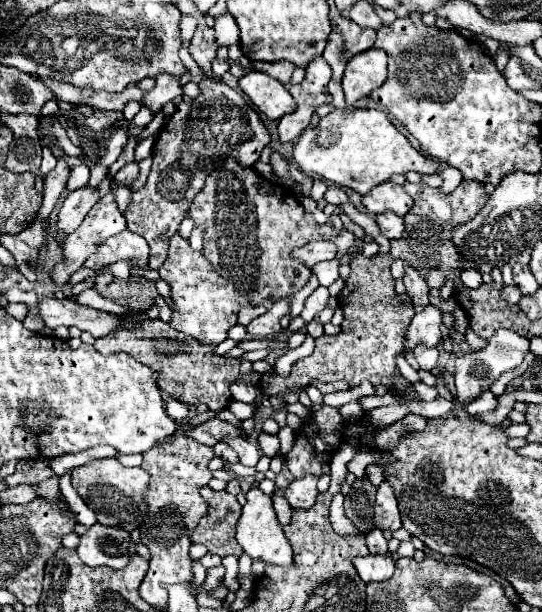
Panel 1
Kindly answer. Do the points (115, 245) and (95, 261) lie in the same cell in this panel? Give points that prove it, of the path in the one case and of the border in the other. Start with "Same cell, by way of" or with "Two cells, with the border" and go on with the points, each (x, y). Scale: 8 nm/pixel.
Same cell, by way of (103, 256)

